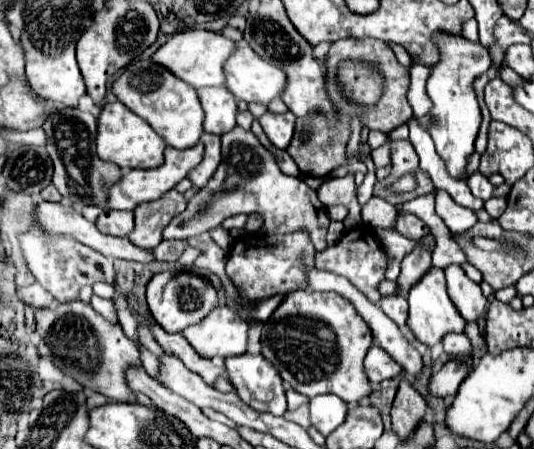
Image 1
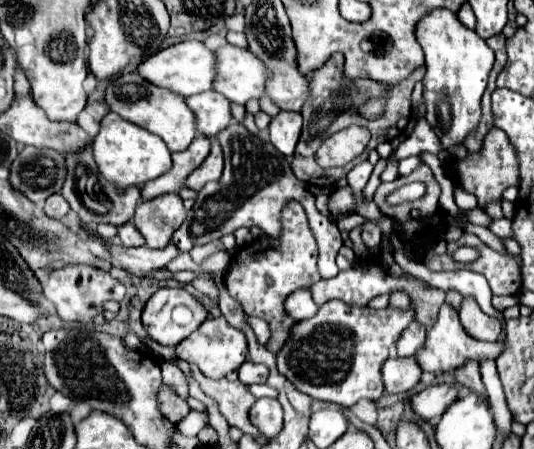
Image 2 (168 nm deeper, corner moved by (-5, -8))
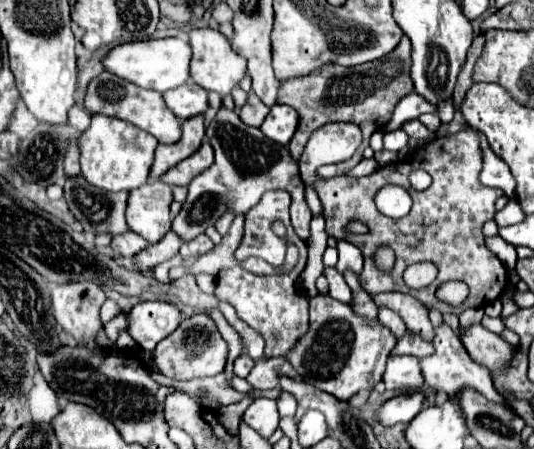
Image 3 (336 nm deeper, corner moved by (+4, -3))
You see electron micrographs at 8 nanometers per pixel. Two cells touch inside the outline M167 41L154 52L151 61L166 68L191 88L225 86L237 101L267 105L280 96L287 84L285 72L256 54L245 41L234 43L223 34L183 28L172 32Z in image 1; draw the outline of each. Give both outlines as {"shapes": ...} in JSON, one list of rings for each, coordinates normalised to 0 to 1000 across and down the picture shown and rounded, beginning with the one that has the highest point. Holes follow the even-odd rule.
{"shapes":[[[[337,62],[322,71],[311,98],[300,102],[283,127],[283,136],[315,156],[324,169],[341,178],[358,196],[421,192],[418,145],[444,102],[418,76],[390,67],[346,67]]],[[[459,91],[444,96],[438,116],[433,116],[427,134],[419,138],[418,158],[421,194],[444,218],[444,225],[500,234],[511,218],[524,214],[537,187],[534,160],[479,120]]]]}

